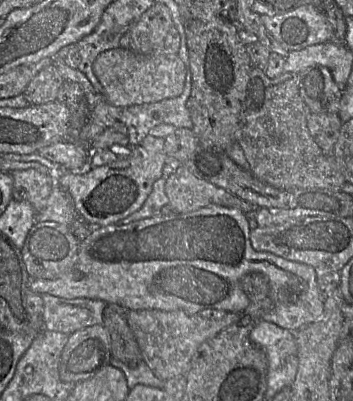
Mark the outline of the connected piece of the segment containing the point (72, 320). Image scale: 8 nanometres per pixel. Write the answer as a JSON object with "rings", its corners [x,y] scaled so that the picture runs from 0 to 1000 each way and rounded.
{"rings":[[[113,733],[122,753],[122,818],[201,833],[246,813],[286,810],[297,756],[249,743],[181,743]]]}

